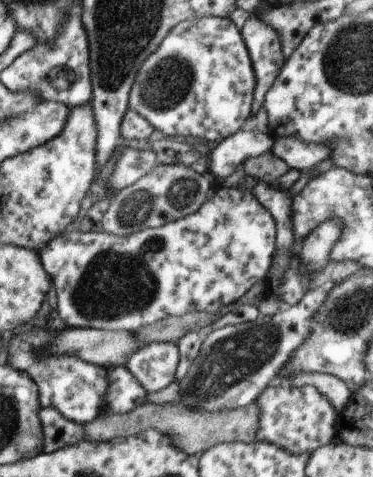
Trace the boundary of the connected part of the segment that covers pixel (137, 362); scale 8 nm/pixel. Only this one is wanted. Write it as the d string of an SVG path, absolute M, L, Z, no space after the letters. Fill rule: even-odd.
M146 343L130 355L125 366L151 393L162 390L175 381L179 358L179 348L175 343Z

